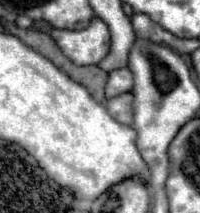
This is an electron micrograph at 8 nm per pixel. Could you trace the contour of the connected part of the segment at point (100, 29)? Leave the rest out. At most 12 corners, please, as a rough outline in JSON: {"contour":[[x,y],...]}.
{"contour":[[95,18],[85,30],[51,30],[77,66],[99,64],[111,46]]}

